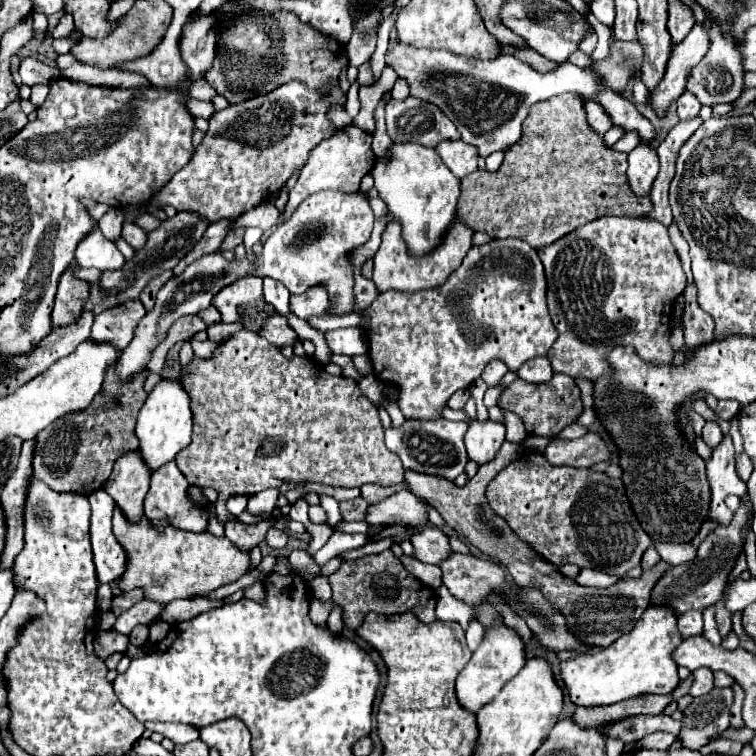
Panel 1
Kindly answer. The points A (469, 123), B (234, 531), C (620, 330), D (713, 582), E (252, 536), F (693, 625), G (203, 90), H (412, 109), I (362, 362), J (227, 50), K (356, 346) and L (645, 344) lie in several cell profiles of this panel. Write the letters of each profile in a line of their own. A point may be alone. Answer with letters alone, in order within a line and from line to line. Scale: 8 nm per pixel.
A
B E
C L
D
F
G
H
I
J
K

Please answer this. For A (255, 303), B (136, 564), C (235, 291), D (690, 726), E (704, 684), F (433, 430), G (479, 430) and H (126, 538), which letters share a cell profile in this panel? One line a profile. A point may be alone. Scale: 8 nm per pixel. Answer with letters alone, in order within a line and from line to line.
A C
B H
D
E
F
G

